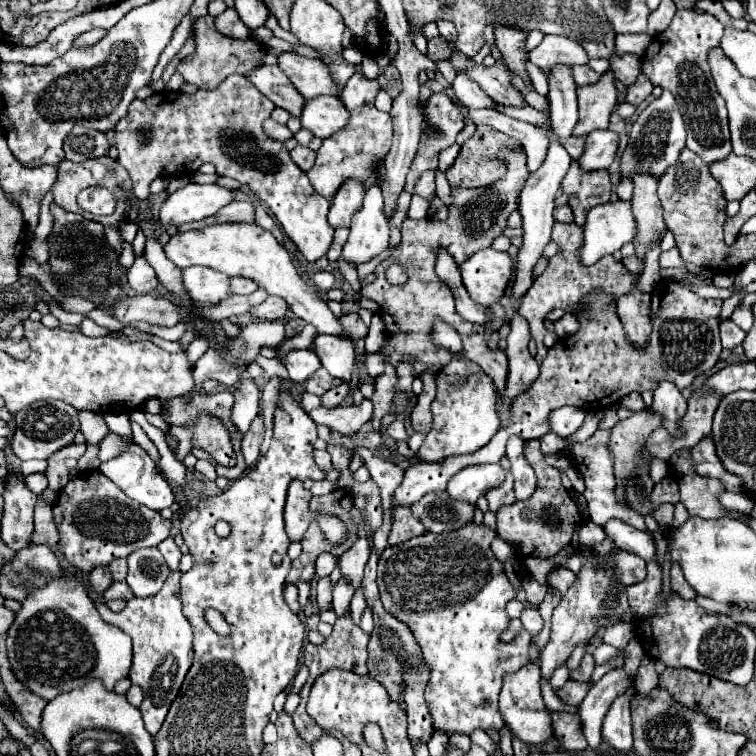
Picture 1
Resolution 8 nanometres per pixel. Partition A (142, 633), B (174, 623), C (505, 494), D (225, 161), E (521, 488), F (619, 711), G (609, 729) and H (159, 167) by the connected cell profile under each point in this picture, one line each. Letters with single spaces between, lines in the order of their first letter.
A B
C
D H
E
F G

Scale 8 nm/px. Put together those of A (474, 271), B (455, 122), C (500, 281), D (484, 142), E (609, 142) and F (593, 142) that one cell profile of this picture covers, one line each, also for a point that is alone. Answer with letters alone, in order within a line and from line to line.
A C
B
D
E F

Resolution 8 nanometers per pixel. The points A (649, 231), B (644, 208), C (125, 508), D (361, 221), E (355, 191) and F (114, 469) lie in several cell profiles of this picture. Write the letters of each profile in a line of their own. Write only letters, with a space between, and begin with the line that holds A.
A B
C
D
E
F

